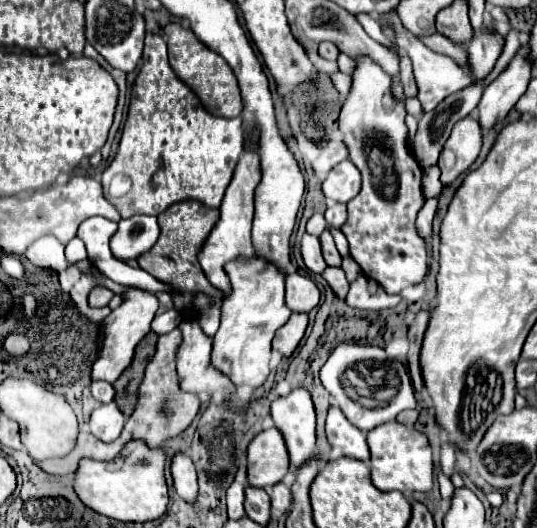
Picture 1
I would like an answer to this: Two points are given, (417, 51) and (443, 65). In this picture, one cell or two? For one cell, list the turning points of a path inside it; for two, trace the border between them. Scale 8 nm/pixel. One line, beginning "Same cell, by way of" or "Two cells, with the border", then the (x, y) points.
Same cell, by way of (421, 59)

